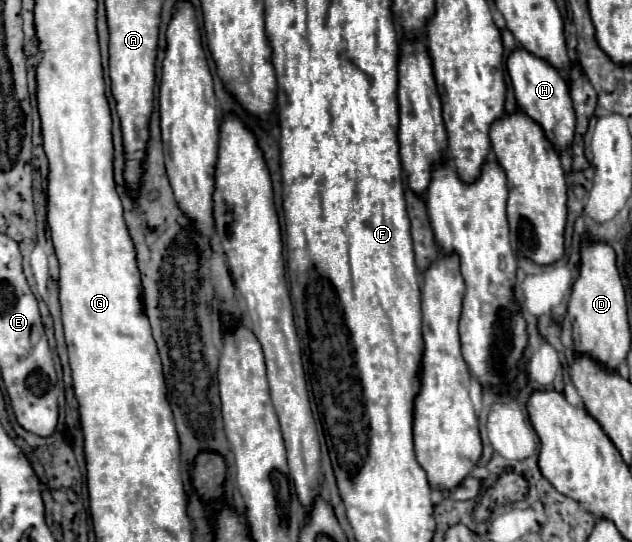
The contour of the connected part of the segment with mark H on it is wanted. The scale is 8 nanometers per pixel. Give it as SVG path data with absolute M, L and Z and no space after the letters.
M516 48L508 60L506 60L506 68L514 86L514 94L518 100L518 106L522 112L526 112L532 120L536 120L548 140L554 144L554 148L560 152L562 148L568 146L568 142L572 142L572 130L574 130L574 110L572 110L572 100L568 98L568 84L564 80L564 74L554 68L552 64L548 64L546 60L532 56L528 50L524 48Z

